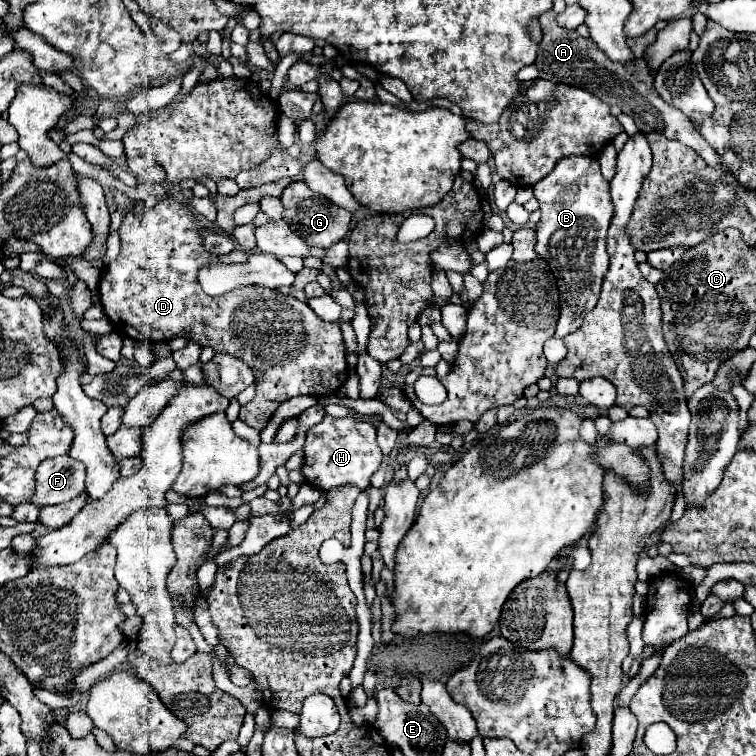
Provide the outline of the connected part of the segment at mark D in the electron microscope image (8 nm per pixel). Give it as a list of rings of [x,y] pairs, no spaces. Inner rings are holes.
[[[113,188],[111,192],[115,194],[113,196],[115,206],[119,210],[125,210],[125,218],[119,228],[121,252],[115,262],[103,268],[99,298],[107,318],[113,322],[117,330],[135,328],[135,332],[119,332],[121,336],[141,334],[141,340],[169,342],[181,334],[189,338],[189,342],[197,342],[199,346],[211,346],[215,352],[221,350],[245,360],[255,372],[257,396],[249,404],[241,406],[239,420],[259,432],[267,426],[269,418],[273,416],[273,412],[281,402],[301,394],[311,394],[311,396],[325,396],[327,392],[333,394],[345,384],[347,362],[345,362],[345,346],[339,324],[323,322],[309,308],[307,302],[301,302],[295,296],[283,296],[281,292],[265,286],[241,286],[221,296],[205,294],[201,290],[201,284],[197,282],[197,272],[201,270],[201,266],[209,262],[225,262],[225,264],[245,262],[249,260],[249,252],[241,248],[231,250],[227,254],[209,252],[203,246],[203,234],[197,228],[197,214],[175,198],[161,200],[147,210],[143,204],[129,198],[121,190]]]

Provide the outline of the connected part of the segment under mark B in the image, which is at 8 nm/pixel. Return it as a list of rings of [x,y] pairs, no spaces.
[[[571,156],[561,158],[551,174],[533,184],[533,192],[541,208],[535,252],[547,260],[557,278],[561,316],[555,338],[561,338],[561,322],[583,322],[583,316],[595,308],[601,280],[609,268],[609,256],[605,250],[607,228],[613,216],[609,182],[601,176],[597,158]]]

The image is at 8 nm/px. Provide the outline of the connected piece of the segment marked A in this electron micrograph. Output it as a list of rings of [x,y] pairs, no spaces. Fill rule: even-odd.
[[[543,14],[539,22],[543,28],[543,40],[535,64],[541,70],[541,78],[569,86],[581,86],[605,100],[609,106],[619,106],[625,114],[629,114],[635,120],[643,134],[665,134],[667,138],[675,138],[685,146],[693,148],[707,162],[707,166],[723,166],[719,154],[709,146],[709,142],[701,138],[693,122],[687,116],[683,116],[681,110],[663,102],[663,98],[657,94],[653,86],[653,74],[643,58],[629,64],[611,62],[591,38],[581,38],[575,30],[565,30],[557,26],[555,16]]]

